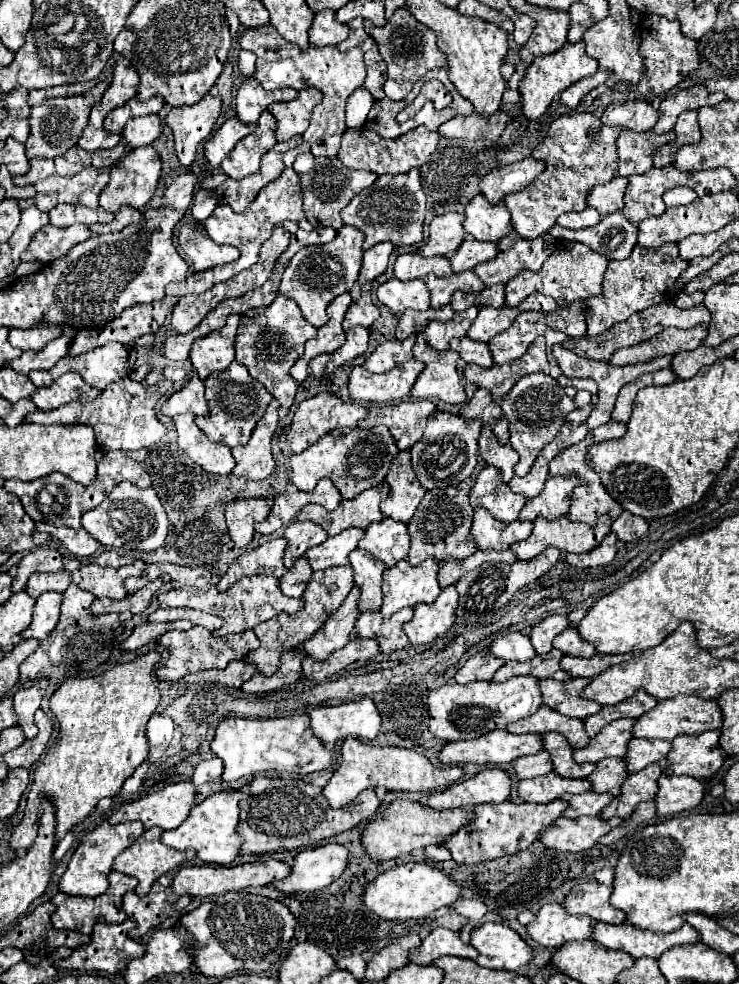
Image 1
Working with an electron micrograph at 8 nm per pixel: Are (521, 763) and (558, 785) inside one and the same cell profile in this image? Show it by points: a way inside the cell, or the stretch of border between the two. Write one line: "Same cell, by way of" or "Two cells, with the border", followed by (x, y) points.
Two cells, with the border (519, 779), (537, 778), (538, 776), (545, 776), (548, 772), (554, 771)

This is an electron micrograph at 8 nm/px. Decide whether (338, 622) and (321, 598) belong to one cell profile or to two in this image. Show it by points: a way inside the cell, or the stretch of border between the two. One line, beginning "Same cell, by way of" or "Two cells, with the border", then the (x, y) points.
Two cells, with the border (298, 649), (306, 640), (314, 637), (314, 634), (319, 629), (322, 629), (325, 621), (340, 608), (342, 602), (346, 600), (350, 590), (355, 585)

